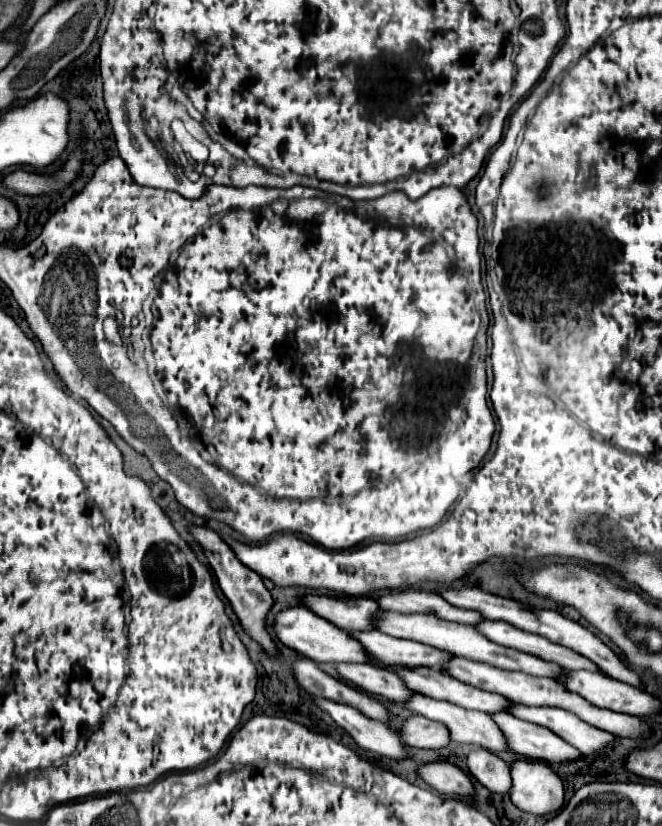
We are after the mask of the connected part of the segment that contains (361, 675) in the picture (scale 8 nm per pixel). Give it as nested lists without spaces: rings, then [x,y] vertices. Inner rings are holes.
[[[335,664],[335,668],[343,682],[367,694],[375,694],[391,702],[399,702],[399,698],[407,698],[407,694],[413,694],[403,686],[403,682],[399,682],[393,672],[385,668],[377,668],[371,664]]]

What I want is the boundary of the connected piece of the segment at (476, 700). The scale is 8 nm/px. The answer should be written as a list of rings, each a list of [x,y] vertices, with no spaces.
[[[425,666],[405,668],[405,670],[395,670],[395,674],[405,682],[409,690],[419,692],[423,696],[447,700],[467,710],[501,712],[501,710],[507,710],[507,704],[509,704],[509,700],[503,698],[501,694],[485,692],[471,684],[463,684],[435,668],[425,668]]]

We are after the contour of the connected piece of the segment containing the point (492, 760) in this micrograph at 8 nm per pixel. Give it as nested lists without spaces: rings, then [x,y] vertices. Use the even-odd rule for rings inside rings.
[[[485,748],[471,750],[465,760],[471,776],[481,782],[487,790],[497,794],[507,794],[511,788],[511,776],[509,766],[503,762],[495,752],[489,752]]]

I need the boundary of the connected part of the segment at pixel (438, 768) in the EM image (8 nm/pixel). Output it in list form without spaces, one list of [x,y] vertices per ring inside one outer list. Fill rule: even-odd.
[[[423,762],[417,768],[417,774],[437,792],[447,796],[469,796],[473,794],[473,784],[469,776],[449,762]]]

